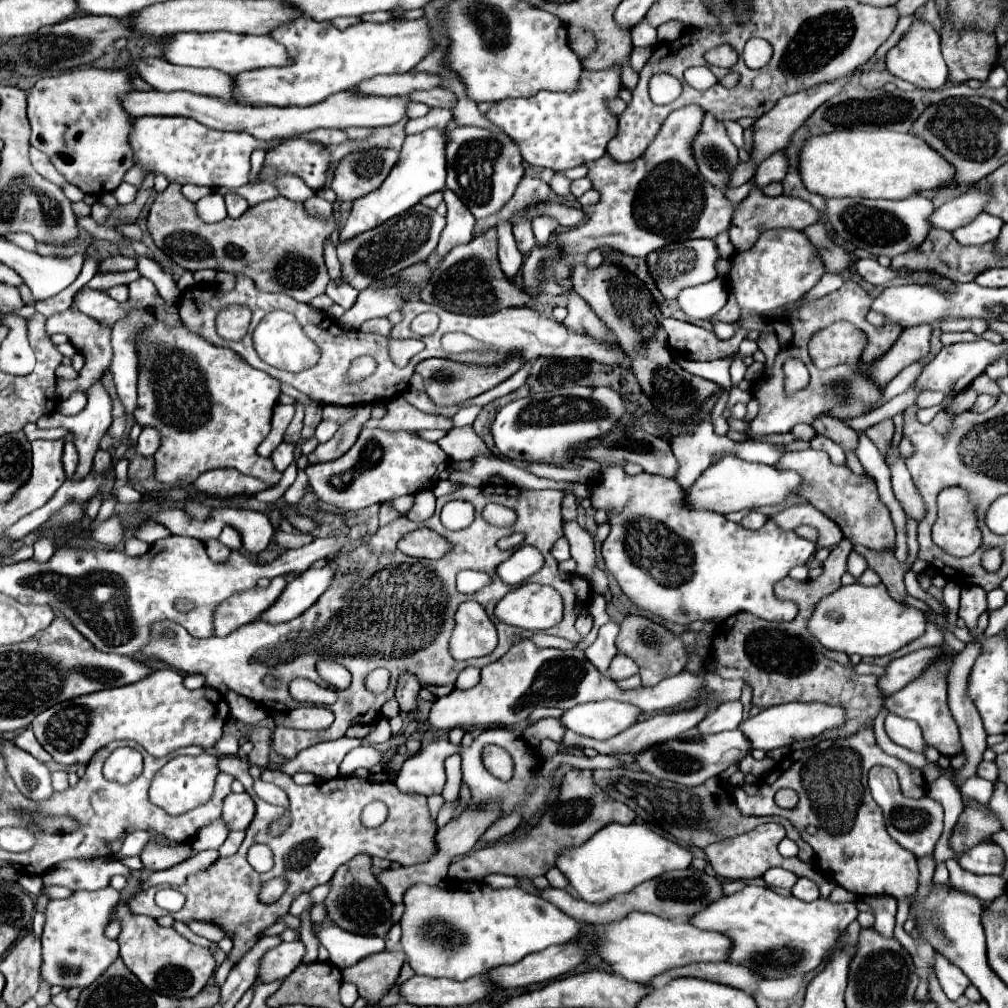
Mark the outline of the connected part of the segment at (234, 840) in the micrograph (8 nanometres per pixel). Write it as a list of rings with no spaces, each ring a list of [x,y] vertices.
[[[231,831],[229,837],[227,837],[227,841],[219,847],[219,855],[221,857],[229,857],[229,855],[237,853],[237,849],[239,849],[239,845],[241,845],[243,839],[245,839],[243,831]]]

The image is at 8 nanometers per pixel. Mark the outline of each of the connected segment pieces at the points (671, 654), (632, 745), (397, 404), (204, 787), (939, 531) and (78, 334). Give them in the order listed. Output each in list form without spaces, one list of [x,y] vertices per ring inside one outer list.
[[[641,615],[625,617],[625,621],[621,623],[621,633],[617,637],[617,651],[631,657],[639,665],[639,675],[641,675],[643,687],[653,687],[661,679],[681,673],[681,669],[685,669],[685,663],[687,663],[687,651],[683,647],[683,641],[679,639],[679,635],[667,631],[661,625],[655,625],[653,621],[649,621],[647,617],[641,617]]]
[[[701,703],[699,707],[695,707],[695,709],[691,709],[691,711],[679,711],[679,713],[669,713],[669,715],[665,715],[665,713],[653,715],[651,719],[639,721],[639,723],[631,725],[627,731],[623,731],[623,733],[619,733],[619,735],[615,735],[615,737],[611,737],[611,739],[607,739],[607,741],[587,739],[587,737],[575,735],[573,731],[567,731],[565,737],[563,737],[563,745],[567,745],[567,747],[593,747],[593,749],[599,751],[601,755],[611,755],[611,753],[637,755],[637,753],[641,753],[641,751],[651,749],[653,745],[661,745],[661,743],[667,743],[667,741],[671,741],[671,739],[677,739],[683,731],[695,727],[695,725],[707,715],[707,711],[709,711],[709,705]]]
[[[395,397],[387,405],[387,415],[383,419],[369,419],[365,427],[385,427],[385,429],[407,429],[407,431],[423,431],[423,429],[453,429],[451,417],[429,415],[407,403],[403,397]]]
[[[207,751],[201,753],[199,757],[181,757],[179,755],[175,759],[171,759],[153,777],[151,797],[149,797],[151,803],[155,803],[157,807],[161,807],[173,815],[181,815],[189,809],[195,809],[195,807],[207,803],[213,797],[215,779],[221,773],[217,763],[219,763],[219,757],[215,753],[207,753]]]
[[[947,487],[937,499],[938,515],[932,527],[932,539],[953,557],[965,557],[979,549],[982,533],[977,527],[969,493],[963,487]]]
[[[67,309],[65,313],[59,313],[59,315],[49,317],[45,329],[47,329],[47,333],[55,333],[55,331],[57,331],[57,333],[65,333],[65,335],[69,337],[71,345],[73,345],[81,355],[85,355],[85,365],[83,365],[83,369],[81,369],[81,373],[79,373],[79,377],[77,377],[75,381],[57,379],[57,397],[59,397],[59,399],[67,399],[67,397],[69,397],[73,391],[77,391],[77,389],[87,391],[87,387],[89,387],[93,381],[101,379],[101,375],[105,373],[105,369],[109,369],[109,363],[111,363],[111,357],[113,357],[113,349],[111,349],[111,341],[109,341],[111,331],[105,329],[105,327],[101,327],[101,325],[97,325],[97,321],[93,321],[91,317],[85,317],[81,311],[71,311],[71,309]]]

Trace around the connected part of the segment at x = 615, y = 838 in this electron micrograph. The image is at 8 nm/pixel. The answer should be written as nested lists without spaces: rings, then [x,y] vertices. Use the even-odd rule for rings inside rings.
[[[611,823],[597,831],[585,845],[577,849],[565,849],[557,859],[557,867],[577,889],[579,897],[587,903],[605,903],[617,895],[633,891],[637,885],[659,877],[673,869],[687,869],[691,865],[691,851],[661,837],[643,823],[619,825]]]

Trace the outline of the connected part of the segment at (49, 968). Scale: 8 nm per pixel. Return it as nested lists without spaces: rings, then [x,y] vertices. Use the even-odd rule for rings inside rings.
[[[113,887],[101,891],[75,891],[67,899],[49,901],[45,909],[45,927],[43,927],[43,979],[49,985],[59,985],[63,989],[89,987],[99,979],[107,967],[117,959],[119,945],[113,939],[105,937],[105,927],[111,921],[113,909],[121,901],[121,893]]]

